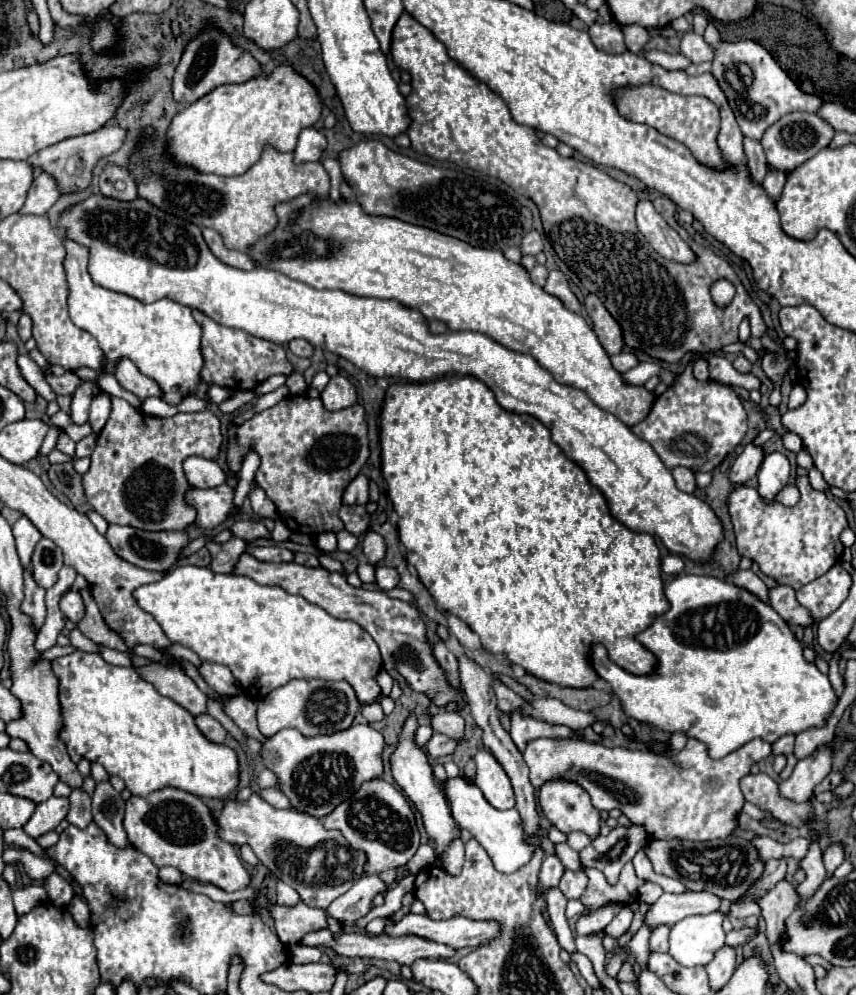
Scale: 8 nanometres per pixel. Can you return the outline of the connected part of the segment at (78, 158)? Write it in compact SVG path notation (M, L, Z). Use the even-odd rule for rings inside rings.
M103 126L97 132L67 138L63 142L57 142L53 146L49 146L47 150L39 150L27 162L33 168L41 168L51 178L55 178L57 188L59 188L61 194L71 194L71 192L79 192L79 190L89 188L89 184L93 180L93 168L97 166L97 162L101 158L105 158L107 154L117 152L121 148L121 144L123 144L123 138L125 138L123 128L119 128L119 126Z

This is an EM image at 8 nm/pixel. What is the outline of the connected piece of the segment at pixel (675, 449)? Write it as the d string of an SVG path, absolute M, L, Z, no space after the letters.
M693 353L677 382L657 396L649 416L631 430L653 446L667 468L685 466L693 472L711 472L743 440L747 432L747 412L731 386L713 380L701 382L693 376L696 354Z

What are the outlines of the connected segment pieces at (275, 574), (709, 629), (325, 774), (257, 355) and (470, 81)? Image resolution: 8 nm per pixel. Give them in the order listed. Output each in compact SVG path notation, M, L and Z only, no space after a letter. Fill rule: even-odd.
M243 552L233 568L233 574L239 576L249 576L259 584L265 586L281 586L283 590L303 596L307 602L323 608L325 612L329 612L335 618L347 618L357 622L359 626L363 626L371 638L377 642L381 656L383 656L383 668L385 670L399 670L399 674L407 680L407 684L417 690L417 692L425 692L439 708L443 708L447 702L457 700L459 708L463 706L463 694L455 692L447 680L443 670L439 668L439 664L435 662L429 644L425 642L425 624L417 612L417 608L413 608L407 602L401 600L393 600L389 598L385 592L371 592L365 588L353 588L347 584L345 576L337 574L337 572L327 572L325 568L307 568L295 562L289 564L273 564L273 562L261 562L255 556L251 556L249 552Z
M679 574L667 588L665 596L671 608L657 616L655 622L637 634L637 640L655 654L655 670L647 676L635 676L607 658L603 644L591 646L595 672L611 684L621 702L621 710L639 722L663 732L683 732L689 738L709 746L711 758L723 758L753 738L775 742L785 734L799 734L811 726L823 726L825 718L837 704L829 678L815 664L805 662L803 648L795 640L787 622L751 592L711 576Z
M231 696L219 700L225 714L245 732L247 738L259 740L263 766L277 776L277 788L289 798L291 808L315 818L325 818L343 800L351 798L365 782L383 776L381 752L385 748L383 734L369 724L353 724L331 736L303 736L299 730L279 730L275 736L263 736L257 728L257 702L247 696Z
M193 310L195 322L201 326L201 352L203 352L203 370L201 378L207 384L217 384L229 390L253 390L273 374L291 374L293 366L285 358L285 350L277 342L269 342L257 336L251 336L243 330L217 324L199 310Z
M403 12L393 28L391 56L399 68L411 72L413 92L407 96L407 108L409 108L409 116L413 122L411 122L411 128L407 130L407 134L411 138L413 150L427 154L435 160L447 160L457 166L463 166L463 168L467 166L475 172L495 176L495 178L503 180L505 184L509 184L515 192L529 196L541 212L543 228L545 228L549 242L551 244L571 244L571 248L555 248L555 252L559 254L561 260L563 260L563 256L571 256L571 264L567 264L567 266L571 270L575 270L575 274L579 276L579 280L591 294L597 294L603 300L607 310L621 324L623 338L629 348L641 350L657 360L665 360L665 362L673 364L673 362L681 360L683 356L689 356L695 350L699 350L699 352L713 350L715 352L731 342L737 342L739 340L737 328L743 318L749 318L753 336L765 334L767 326L761 318L761 312L753 304L753 300L747 296L747 292L745 292L743 284L739 282L737 274L733 272L733 268L723 258L713 254L709 248L699 246L677 224L677 220L675 220L677 206L673 204L671 198L663 196L663 218L669 222L669 226L673 230L677 230L681 234L681 238L695 252L695 260L689 264L679 264L679 262L667 260L647 244L647 240L641 236L641 232L637 230L637 224L635 224L635 206L637 206L639 198L627 184L611 178L609 174L605 174L603 170L599 170L593 164L581 162L577 158L563 158L557 154L557 150L543 146L537 136L537 130L517 124L511 118L507 104L495 92L491 92L483 82L475 80L467 70L459 68L459 64L447 56L445 46L425 26L421 26L409 12ZM721 278L729 280L735 286L735 298L731 300L729 306L723 306L723 308L717 306L711 298L711 286L713 286L713 282L717 282Z

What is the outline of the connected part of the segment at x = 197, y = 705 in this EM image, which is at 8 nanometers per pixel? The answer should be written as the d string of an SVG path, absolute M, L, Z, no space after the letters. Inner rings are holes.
M153 662L149 666L137 668L139 676L151 682L163 696L175 700L183 706L191 716L207 714L207 696L195 686L195 682L175 666Z

